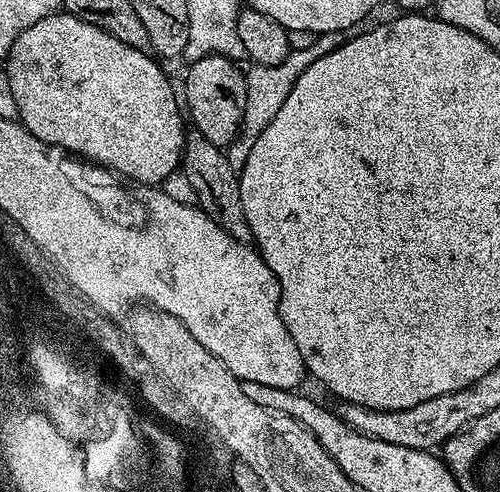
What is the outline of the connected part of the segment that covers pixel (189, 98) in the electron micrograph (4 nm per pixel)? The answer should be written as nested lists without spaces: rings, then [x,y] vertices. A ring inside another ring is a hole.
[[[211,54],[187,67],[184,90],[182,86],[182,102],[191,125],[192,122],[196,125],[195,133],[206,136],[210,144],[221,148],[227,148],[236,139],[246,112],[245,71],[236,66],[239,65],[231,58]]]

